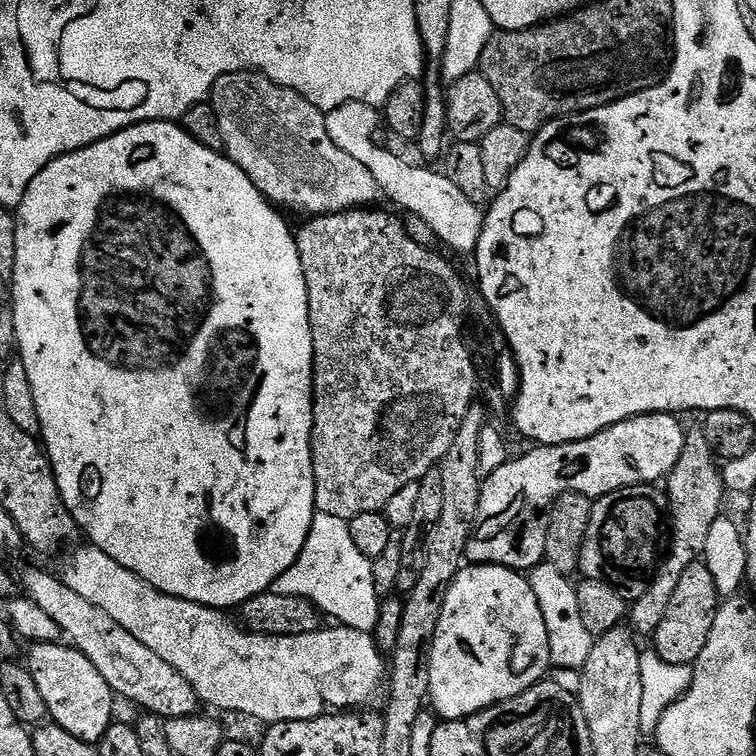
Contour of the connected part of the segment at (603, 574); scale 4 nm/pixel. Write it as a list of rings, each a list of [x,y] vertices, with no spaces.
[[[635,484],[633,488],[623,488],[617,492],[611,492],[605,496],[599,497],[592,505],[592,513],[590,514],[590,526],[586,526],[586,538],[582,542],[582,554],[580,555],[579,575],[586,580],[597,580],[598,582],[606,582],[610,586],[614,586],[626,601],[637,600],[642,598],[642,594],[646,594],[646,590],[650,590],[652,580],[656,576],[656,569],[662,563],[662,557],[666,552],[666,541],[670,536],[670,505],[668,497],[663,491],[659,492],[656,484]]]

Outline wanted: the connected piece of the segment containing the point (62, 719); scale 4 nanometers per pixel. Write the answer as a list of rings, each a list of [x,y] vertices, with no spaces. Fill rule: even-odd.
[[[64,642],[34,644],[27,650],[26,666],[30,674],[34,674],[34,682],[38,682],[38,691],[46,702],[51,723],[62,726],[62,730],[74,734],[74,738],[82,738],[82,742],[99,745],[108,727],[114,723],[114,693],[106,678],[98,674],[94,662]]]

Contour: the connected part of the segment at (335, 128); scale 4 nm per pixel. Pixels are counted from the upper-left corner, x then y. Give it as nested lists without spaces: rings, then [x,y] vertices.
[[[346,102],[342,106],[338,106],[326,115],[326,128],[330,130],[330,138],[334,138],[334,146],[346,150],[346,154],[350,154],[350,158],[354,158],[357,162],[362,162],[362,166],[366,166],[366,170],[370,170],[370,174],[374,174],[374,182],[378,182],[381,193],[386,197],[389,196],[394,203],[410,216],[423,218],[430,225],[430,230],[434,230],[437,241],[448,248],[453,248],[456,252],[475,253],[478,246],[478,238],[482,238],[482,226],[484,225],[484,212],[481,205],[477,201],[466,198],[466,194],[462,194],[462,190],[458,190],[458,186],[454,186],[454,182],[450,182],[450,178],[445,176],[443,171],[434,169],[432,166],[424,166],[428,168],[419,168],[416,164],[411,164],[408,160],[403,160],[398,153],[394,152],[391,147],[382,149],[373,143],[374,130],[382,124],[382,116],[377,109],[372,108],[369,104],[362,102]]]

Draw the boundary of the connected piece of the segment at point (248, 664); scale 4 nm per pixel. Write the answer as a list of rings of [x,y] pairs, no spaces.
[[[83,546],[64,564],[64,572],[62,578],[66,582],[66,586],[70,586],[70,590],[75,590],[77,594],[82,594],[82,598],[86,598],[86,602],[99,606],[101,610],[106,610],[106,614],[110,614],[110,618],[114,618],[114,622],[118,622],[118,626],[122,626],[122,630],[130,630],[130,634],[134,634],[134,638],[138,638],[138,642],[142,642],[142,646],[154,650],[154,654],[158,654],[158,658],[162,658],[166,662],[170,662],[170,666],[174,666],[174,670],[178,670],[178,674],[182,674],[182,678],[186,678],[186,682],[190,682],[190,686],[196,691],[196,696],[200,699],[201,705],[212,708],[221,708],[224,712],[241,712],[244,716],[249,716],[252,720],[261,720],[264,726],[281,724],[282,722],[298,722],[299,720],[309,720],[310,718],[318,718],[325,715],[329,710],[360,710],[368,704],[376,695],[381,695],[382,689],[386,684],[386,660],[382,655],[379,646],[376,644],[376,637],[371,632],[363,632],[362,630],[354,630],[343,626],[332,626],[336,628],[321,627],[319,631],[308,634],[298,634],[297,636],[264,636],[258,633],[249,632],[247,628],[241,626],[235,619],[232,620],[231,615],[225,614],[218,608],[207,608],[198,602],[190,602],[182,598],[174,598],[165,592],[159,592],[154,586],[150,586],[150,582],[146,582],[142,578],[138,578],[138,574],[134,574],[130,570],[126,570],[126,566],[118,566],[118,562],[114,562],[114,558],[110,558],[110,554],[106,554],[102,550],[91,546]]]

